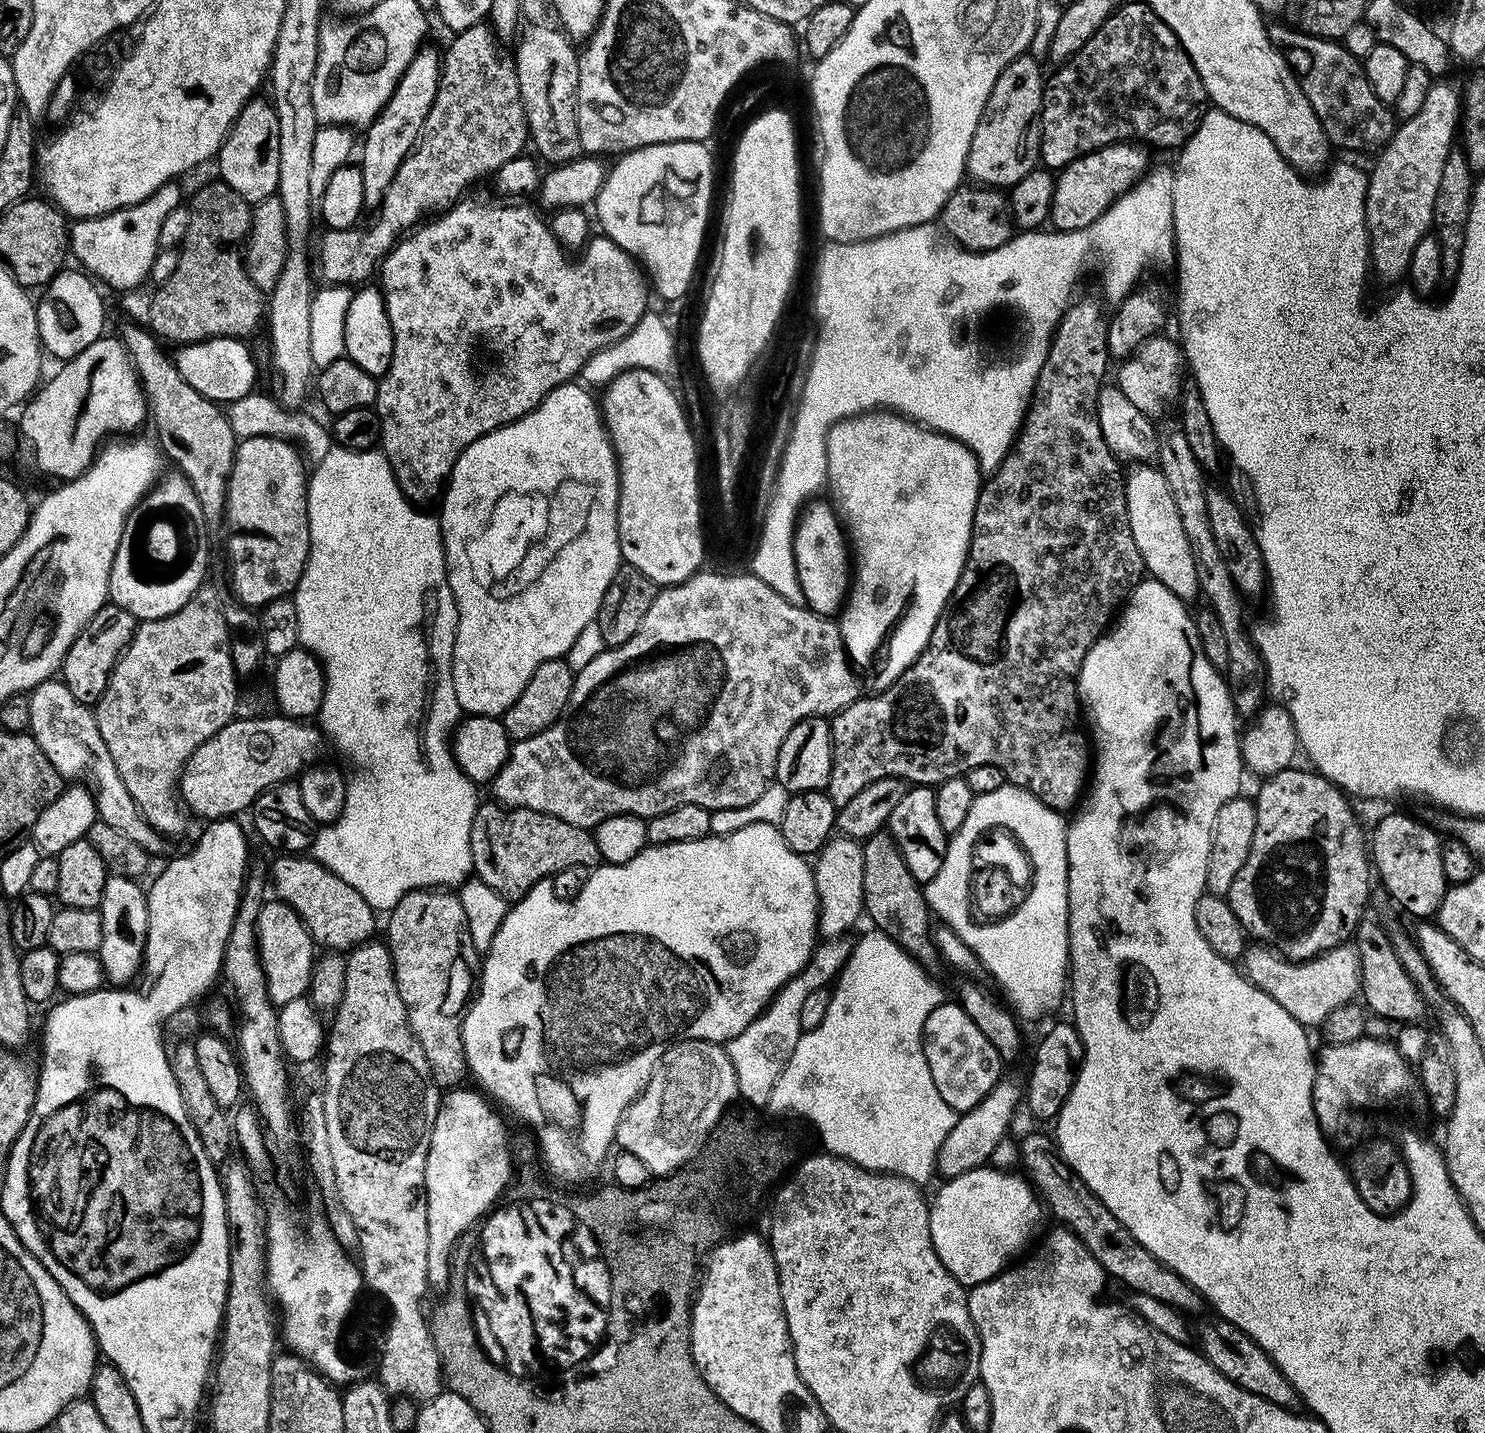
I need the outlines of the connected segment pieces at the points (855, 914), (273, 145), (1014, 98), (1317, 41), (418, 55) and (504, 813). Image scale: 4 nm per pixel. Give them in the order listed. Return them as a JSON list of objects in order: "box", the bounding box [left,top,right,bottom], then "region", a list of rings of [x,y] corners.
[{"box":[812,834,864,937],"region":[[[841,834],[820,849],[814,860],[812,877],[816,883],[816,893],[820,903],[818,932],[821,937],[843,937],[851,933],[856,919],[864,912],[864,887],[862,886],[862,850],[863,843]]]},{"box":[218,99,278,206],"region":[[[250,99],[242,106],[238,118],[232,123],[232,128],[228,131],[224,145],[221,146],[218,153],[218,161],[220,160],[219,179],[229,184],[241,198],[247,200],[252,206],[277,195],[276,187],[278,186],[278,114],[272,108],[271,99],[260,99]]]},{"box":[964,54,1046,190],"region":[[[1025,54],[1014,58],[1014,62],[998,74],[998,82],[994,82],[994,90],[986,102],[978,130],[974,130],[964,163],[967,175],[975,183],[1008,190],[1041,163],[1040,115],[1044,105],[1046,72],[1040,69],[1040,64],[1037,57]]]},{"box":[1268,23,1398,151],"region":[[[1271,23],[1268,37],[1287,55],[1288,65],[1322,122],[1329,143],[1346,150],[1374,151],[1388,144],[1398,120],[1395,111],[1374,94],[1361,59],[1350,54],[1339,41],[1294,30]]]},{"box":[358,46,442,209],"region":[[[421,46],[416,51],[410,66],[406,66],[398,86],[394,86],[394,94],[390,94],[386,106],[382,106],[374,122],[368,125],[363,133],[365,136],[364,140],[362,136],[362,147],[358,152],[358,167],[362,170],[365,209],[379,209],[394,174],[398,174],[398,166],[402,166],[402,158],[410,154],[410,146],[414,146],[418,130],[422,130],[422,122],[426,122],[426,114],[430,114],[434,94],[438,94],[442,52],[439,47],[437,49],[428,47]]]},{"box":[470,802,602,902],"region":[[[499,802],[481,803],[474,814],[474,822],[470,830],[470,850],[472,851],[472,871],[475,879],[486,882],[490,890],[509,902],[520,900],[534,885],[547,881],[548,876],[556,876],[567,868],[588,868],[595,870],[602,861],[598,854],[598,846],[594,842],[592,832],[579,828],[570,822],[562,822],[562,818],[551,816],[529,808],[509,808]]]}]

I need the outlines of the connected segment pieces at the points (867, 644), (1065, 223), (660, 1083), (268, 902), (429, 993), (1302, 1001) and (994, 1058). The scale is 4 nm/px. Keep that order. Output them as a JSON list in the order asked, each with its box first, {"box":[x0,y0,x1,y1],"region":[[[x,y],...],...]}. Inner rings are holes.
[{"box":[826,410,982,689],"region":[[[891,410],[862,412],[858,416],[849,416],[846,420],[839,420],[828,429],[826,462],[828,463],[826,488],[827,491],[832,491],[831,503],[846,529],[846,536],[850,541],[851,551],[854,553],[854,575],[850,580],[844,607],[838,616],[840,636],[844,639],[844,651],[847,652],[853,669],[863,677],[866,684],[866,679],[868,679],[869,689],[888,688],[920,657],[920,652],[926,646],[942,610],[948,604],[958,578],[964,573],[964,563],[968,560],[968,543],[972,541],[974,510],[982,487],[982,473],[976,461],[976,455],[962,442],[958,442],[945,432],[925,428],[924,425],[917,424],[916,421]]]},{"box":[1050,142,1149,232],"region":[[[1140,142],[1107,144],[1082,158],[1059,169],[1054,186],[1054,202],[1050,224],[1057,232],[1073,232],[1089,228],[1098,217],[1115,204],[1118,197],[1126,194],[1149,171],[1149,149]]]},{"box":[615,1040,737,1174],"region":[[[678,1040],[663,1049],[660,1061],[652,1073],[647,1073],[644,1091],[633,1100],[616,1127],[615,1143],[630,1150],[654,1174],[671,1174],[687,1164],[712,1133],[712,1127],[729,1111],[732,1099],[737,1099],[735,1070],[725,1049],[710,1040]]]},{"box":[256,898,314,1006],"region":[[[279,898],[265,899],[256,923],[256,941],[260,947],[260,964],[264,967],[272,1003],[279,1006],[305,995],[312,982],[314,941],[299,914]]]},{"box":[386,888,478,1090],"region":[[[419,888],[406,894],[402,898],[402,902],[398,902],[398,906],[392,908],[387,920],[386,943],[392,955],[398,994],[408,1011],[410,1030],[414,1034],[414,1038],[418,1038],[418,1042],[422,1046],[422,1054],[426,1054],[432,1081],[441,1090],[451,1090],[463,1085],[469,1075],[469,1070],[464,1049],[462,1017],[473,999],[474,981],[478,976],[478,953],[470,938],[466,910],[462,910],[462,902],[455,891]]]},{"box":[1242,942,1360,1026],"region":[[[1256,942],[1244,952],[1242,971],[1251,984],[1258,986],[1266,994],[1270,994],[1270,998],[1274,998],[1274,1002],[1278,1002],[1278,1006],[1282,1006],[1282,1010],[1286,1010],[1286,1014],[1290,1014],[1299,1024],[1305,1026],[1323,1025],[1324,1020],[1330,1018],[1330,1014],[1334,1014],[1334,1010],[1338,1010],[1338,1006],[1353,1003],[1360,991],[1360,959],[1355,947],[1352,946],[1339,946],[1322,951],[1312,960],[1288,960],[1273,947]]]},{"box":[922,1002,1003,1114],"region":[[[955,1002],[940,1003],[928,1014],[923,1024],[922,1044],[936,1089],[958,1114],[966,1113],[977,1105],[1002,1078],[1003,1057]]]}]

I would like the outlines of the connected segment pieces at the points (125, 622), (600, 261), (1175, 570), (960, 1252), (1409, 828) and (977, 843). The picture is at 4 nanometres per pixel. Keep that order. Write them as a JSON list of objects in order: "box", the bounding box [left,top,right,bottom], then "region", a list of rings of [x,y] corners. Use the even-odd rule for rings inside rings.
[{"box":[58,602,137,706],"region":[[[105,602],[98,614],[94,614],[94,618],[90,618],[90,622],[86,622],[84,629],[76,635],[70,650],[66,650],[58,676],[63,680],[66,690],[70,690],[74,698],[78,698],[78,702],[92,706],[100,699],[118,658],[134,638],[137,623],[130,610],[122,610],[122,606]]]},{"box":[374,198,650,506],"region":[[[461,198],[452,205],[451,208],[445,208],[443,212],[433,215],[431,218],[425,219],[423,223],[412,229],[402,240],[398,240],[394,247],[385,254],[383,262],[380,263],[378,269],[378,287],[384,296],[384,305],[386,306],[386,314],[390,318],[390,330],[394,334],[394,354],[390,358],[390,370],[385,376],[379,377],[377,386],[377,396],[374,403],[374,411],[380,420],[380,438],[379,447],[384,453],[384,457],[390,462],[394,478],[398,482],[398,486],[402,490],[404,497],[414,505],[428,506],[431,500],[439,501],[442,493],[447,485],[448,478],[452,474],[452,467],[456,464],[462,453],[466,450],[466,446],[470,446],[478,438],[482,438],[487,432],[493,432],[495,428],[501,428],[507,424],[513,424],[515,420],[521,420],[528,412],[532,412],[539,406],[549,394],[558,387],[559,384],[569,383],[581,371],[581,368],[588,363],[588,360],[598,351],[602,351],[610,344],[619,342],[624,336],[630,334],[639,324],[639,320],[643,318],[644,313],[649,311],[648,292],[650,296],[650,284],[646,279],[645,273],[642,271],[641,265],[631,256],[630,253],[622,251],[613,240],[608,239],[603,234],[593,235],[588,240],[586,247],[579,253],[577,260],[571,260],[569,253],[557,242],[552,233],[549,221],[544,220],[531,208],[528,204],[487,204],[484,200],[468,200],[469,198]]]},{"box":[1124,466,1201,602],"region":[[[1150,466],[1133,467],[1136,469],[1126,476],[1124,493],[1128,503],[1130,534],[1134,534],[1134,546],[1138,546],[1138,554],[1142,554],[1145,573],[1162,582],[1162,586],[1166,586],[1166,590],[1174,593],[1179,600],[1191,602],[1195,596],[1201,595],[1194,551],[1182,528],[1181,515],[1166,478],[1159,467],[1146,467]]]},{"box":[928,1166,1046,1286],"region":[[[985,1166],[945,1179],[943,1183],[936,1201],[933,1199],[928,1209],[930,1238],[942,1266],[946,1266],[955,1280],[965,1286],[986,1282],[1009,1267],[1021,1255],[1019,1252],[1031,1242],[1032,1235],[1040,1228],[1040,1219],[1046,1216],[1045,1205],[1036,1189],[1016,1170],[1004,1171]]]},{"box":[1370,812,1449,918],"region":[[[1392,812],[1384,816],[1370,832],[1370,860],[1375,875],[1380,875],[1386,891],[1400,908],[1405,908],[1416,918],[1435,917],[1442,898],[1449,890],[1446,873],[1442,870],[1442,836],[1428,824],[1407,816],[1404,812]]]},{"box":[924,783,1070,1021],"region":[[[1004,783],[990,794],[977,796],[966,814],[966,822],[957,832],[951,833],[948,848],[944,852],[944,861],[933,880],[927,881],[924,897],[928,900],[929,909],[941,917],[974,950],[980,959],[983,971],[989,972],[1000,983],[999,991],[1006,997],[1007,1003],[1014,1009],[1021,1021],[1036,1020],[1043,1012],[1052,1012],[1060,1004],[1060,995],[1066,992],[1066,977],[1070,972],[1068,955],[1068,829],[1065,817],[1046,806],[1032,792],[1018,788],[1014,784]],[[984,836],[992,840],[1004,840],[1013,836],[1020,843],[1022,851],[1028,855],[1028,864],[1032,867],[1032,885],[1025,887],[1022,894],[1010,904],[1008,910],[1000,914],[986,914],[976,904],[976,880],[980,876],[978,864],[984,860],[998,862],[1006,866],[1014,880],[1022,880],[1022,872],[1016,861],[1016,852],[1012,848],[984,848]]]}]

